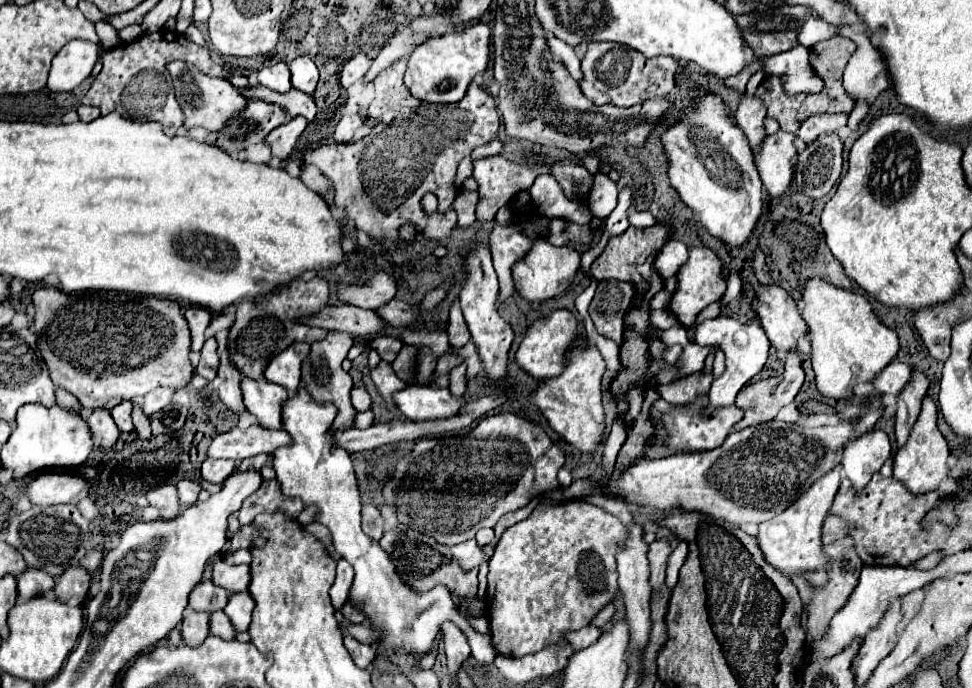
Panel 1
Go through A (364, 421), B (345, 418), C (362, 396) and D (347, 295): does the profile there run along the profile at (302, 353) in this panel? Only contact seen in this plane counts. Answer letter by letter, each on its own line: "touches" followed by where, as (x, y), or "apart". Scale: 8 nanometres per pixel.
A: apart
B: touches (301, 365)
C: apart
D: apart

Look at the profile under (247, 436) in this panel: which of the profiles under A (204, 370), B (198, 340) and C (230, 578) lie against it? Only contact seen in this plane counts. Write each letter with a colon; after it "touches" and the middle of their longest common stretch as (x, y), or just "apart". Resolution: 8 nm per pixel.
A: apart
B: apart
C: apart

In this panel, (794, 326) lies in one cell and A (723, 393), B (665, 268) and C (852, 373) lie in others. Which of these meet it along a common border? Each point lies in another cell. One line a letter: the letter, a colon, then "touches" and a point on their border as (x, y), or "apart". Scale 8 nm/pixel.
A: touches (764, 330)
B: apart
C: touches (805, 323)

